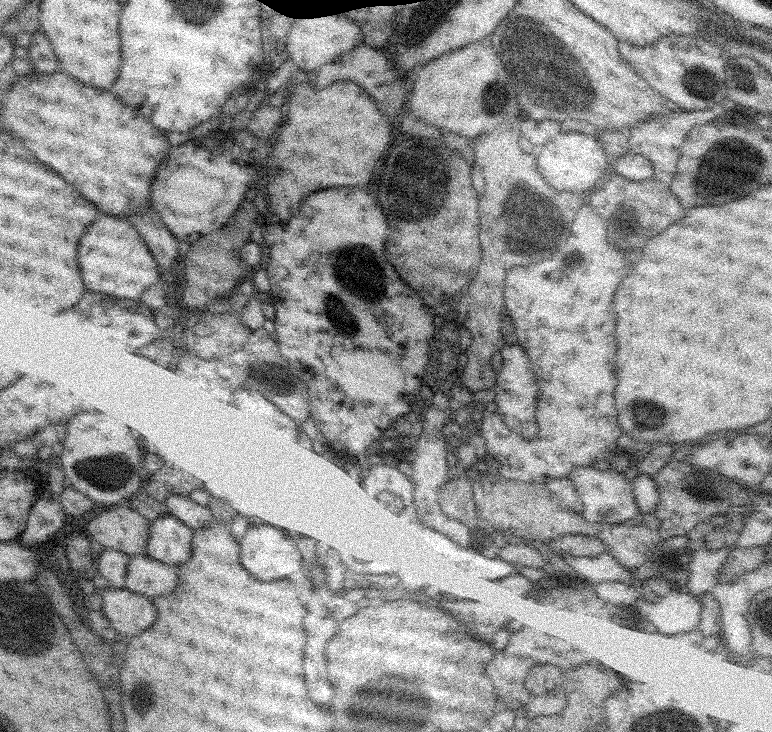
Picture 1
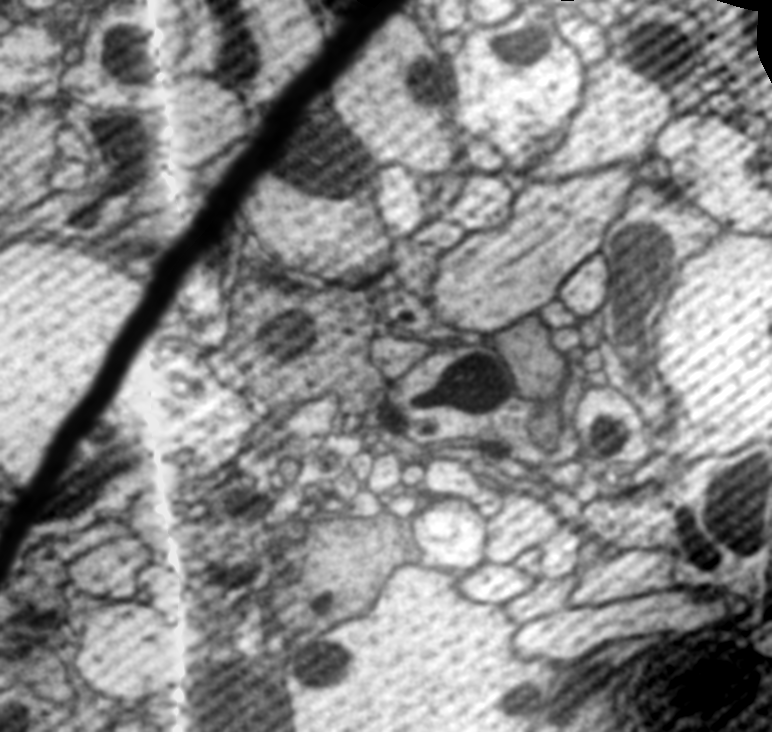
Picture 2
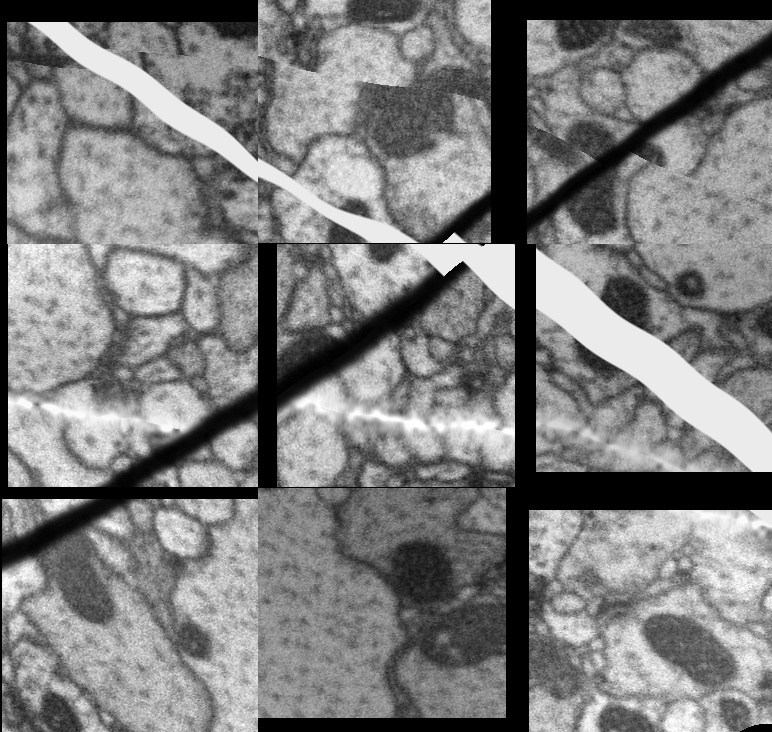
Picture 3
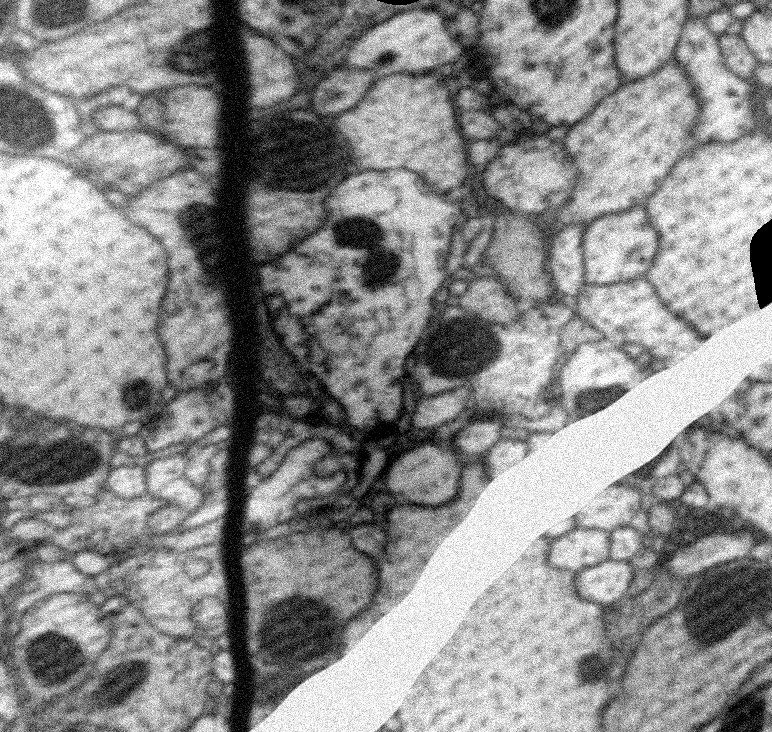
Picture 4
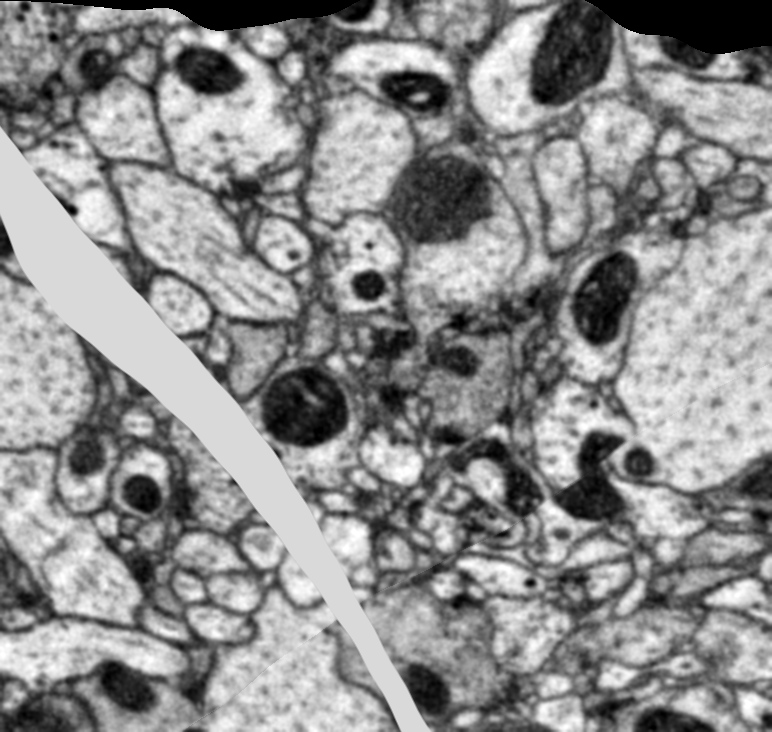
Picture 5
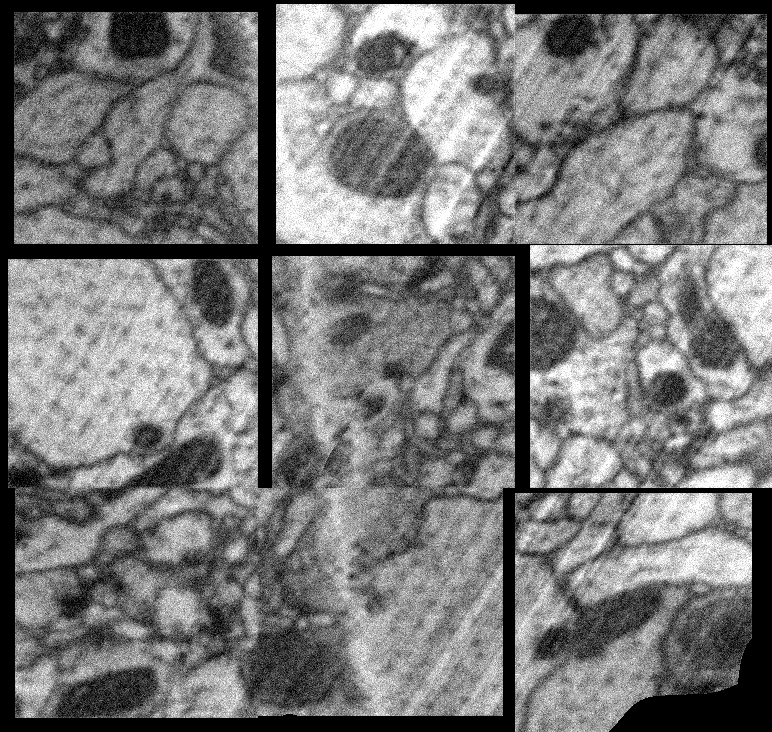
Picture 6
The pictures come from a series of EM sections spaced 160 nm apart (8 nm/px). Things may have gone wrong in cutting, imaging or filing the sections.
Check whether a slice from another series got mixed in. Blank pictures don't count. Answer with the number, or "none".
none

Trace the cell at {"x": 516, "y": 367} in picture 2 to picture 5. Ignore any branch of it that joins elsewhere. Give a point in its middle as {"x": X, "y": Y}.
{"x": 256, "y": 349}

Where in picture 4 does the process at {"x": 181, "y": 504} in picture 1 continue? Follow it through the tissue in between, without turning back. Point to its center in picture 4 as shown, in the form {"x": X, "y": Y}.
{"x": 475, "y": 441}

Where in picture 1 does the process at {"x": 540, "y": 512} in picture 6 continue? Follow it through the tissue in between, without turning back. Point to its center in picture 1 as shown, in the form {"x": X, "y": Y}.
{"x": 146, "y": 577}

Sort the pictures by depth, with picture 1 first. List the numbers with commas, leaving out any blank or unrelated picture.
1, 4, 3, 5, 6, 2

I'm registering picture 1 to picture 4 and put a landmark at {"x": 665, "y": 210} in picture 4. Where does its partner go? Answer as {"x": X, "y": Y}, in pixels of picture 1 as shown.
{"x": 75, "y": 225}

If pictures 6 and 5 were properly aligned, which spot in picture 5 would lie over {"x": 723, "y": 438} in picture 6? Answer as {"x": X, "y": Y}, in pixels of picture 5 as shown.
{"x": 90, "y": 539}

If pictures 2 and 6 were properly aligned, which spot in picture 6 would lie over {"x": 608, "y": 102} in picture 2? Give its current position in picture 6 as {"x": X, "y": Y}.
{"x": 648, "y": 69}

